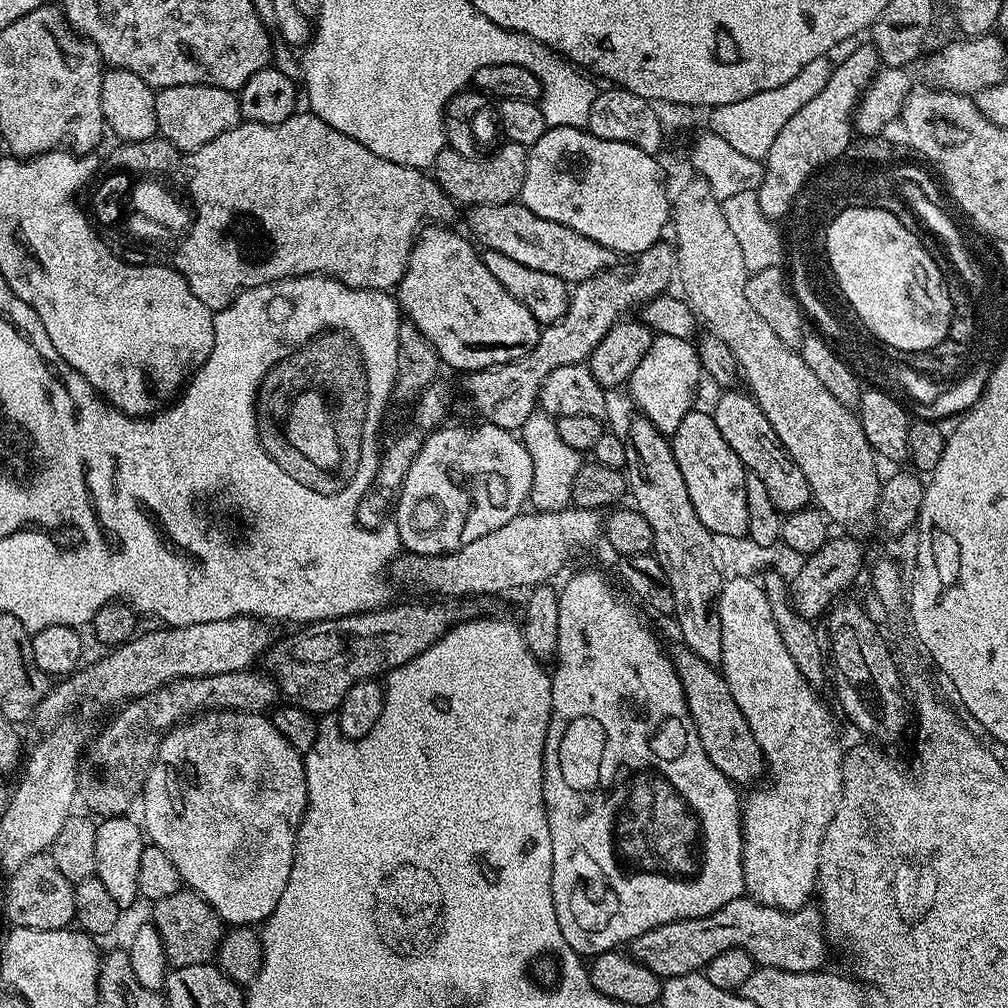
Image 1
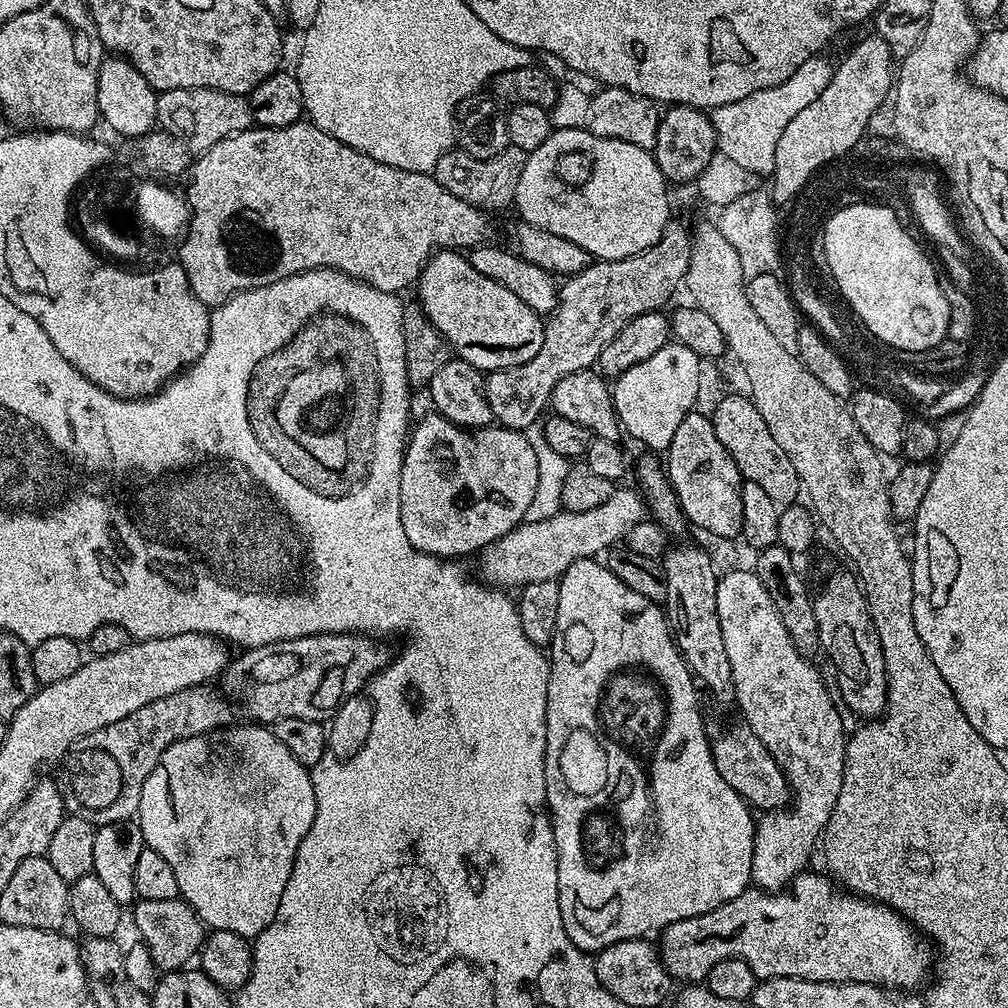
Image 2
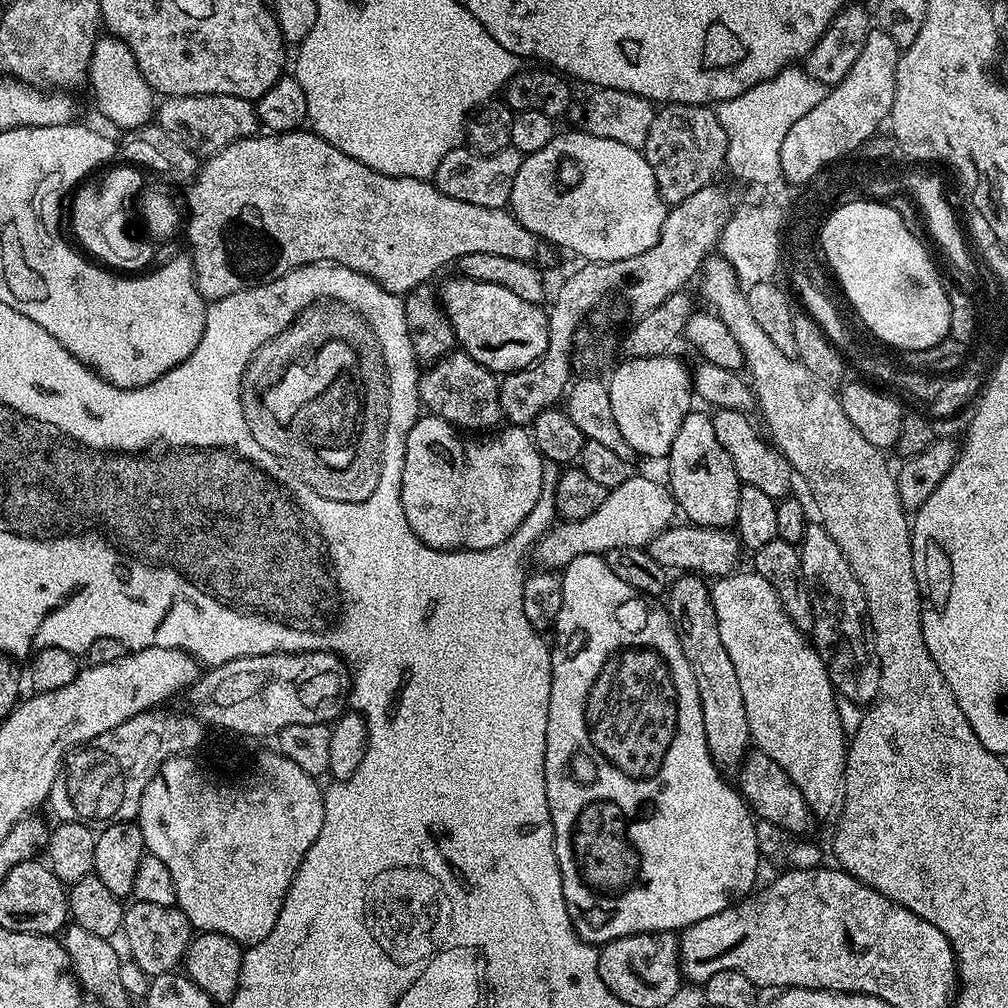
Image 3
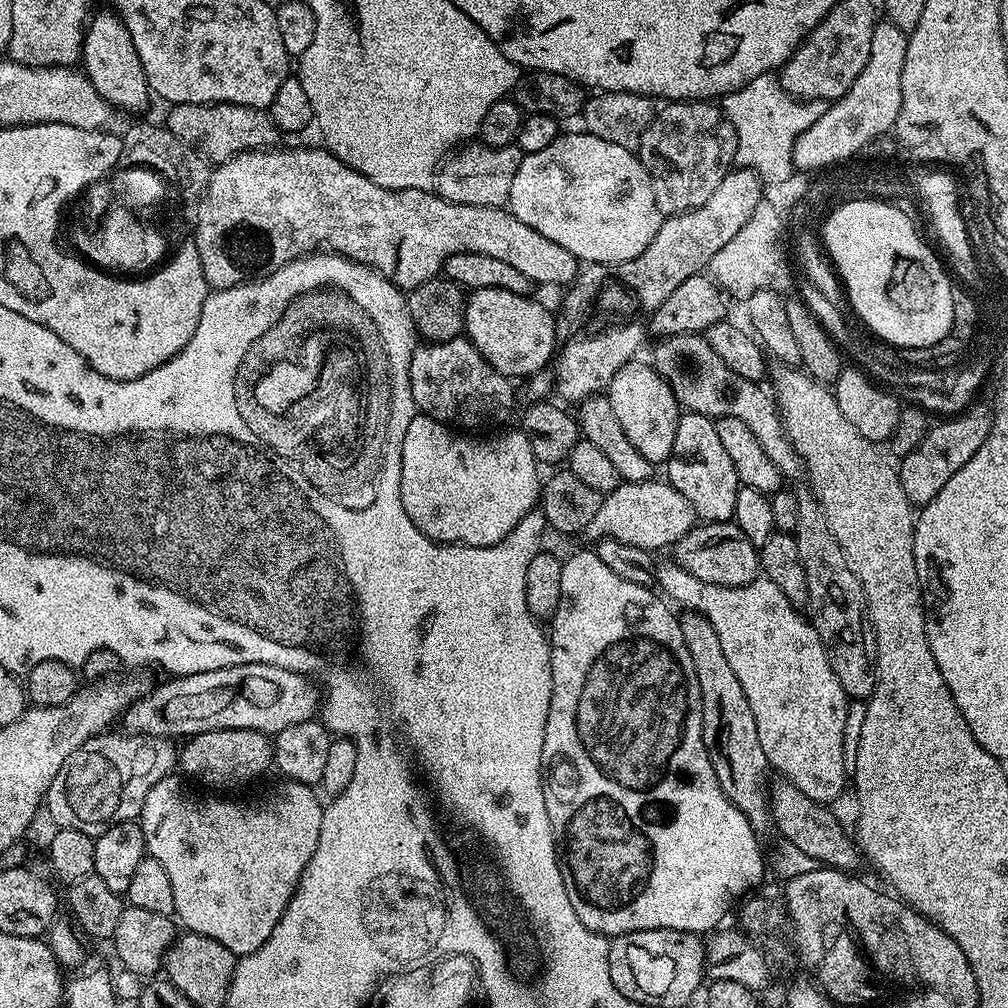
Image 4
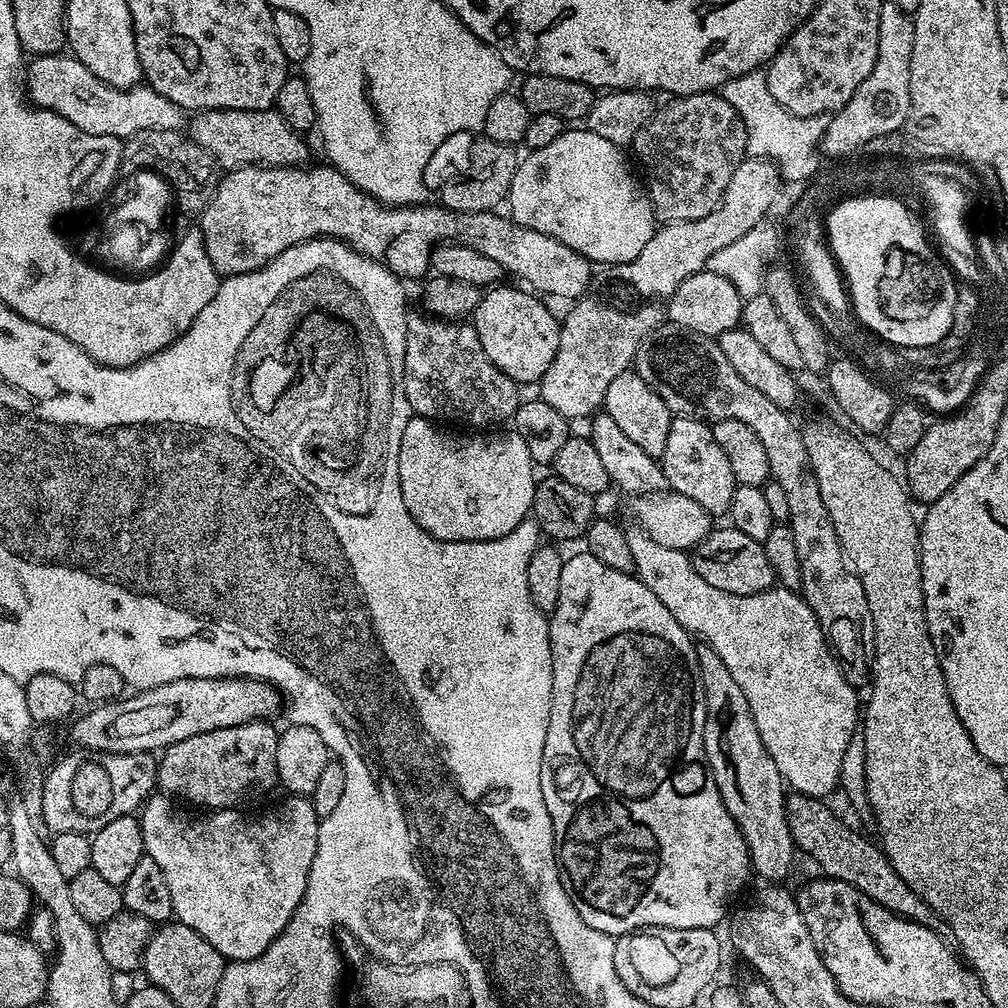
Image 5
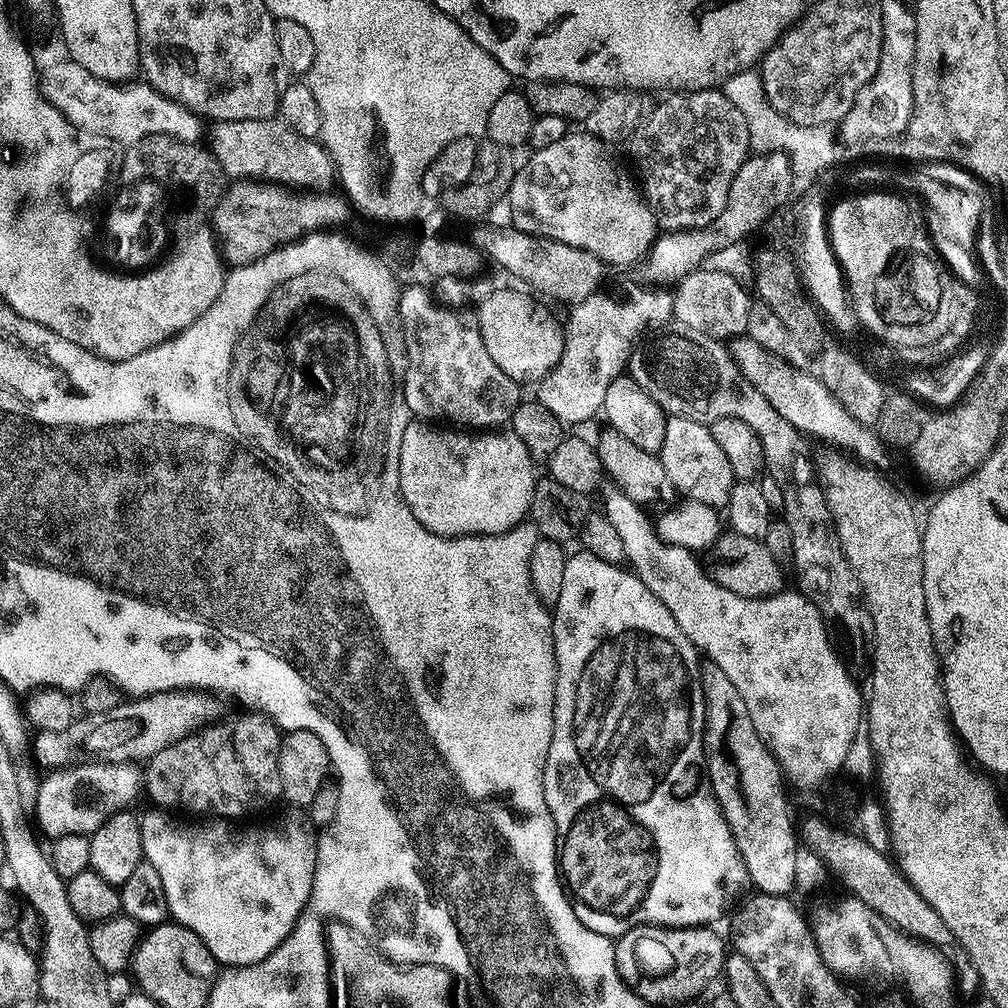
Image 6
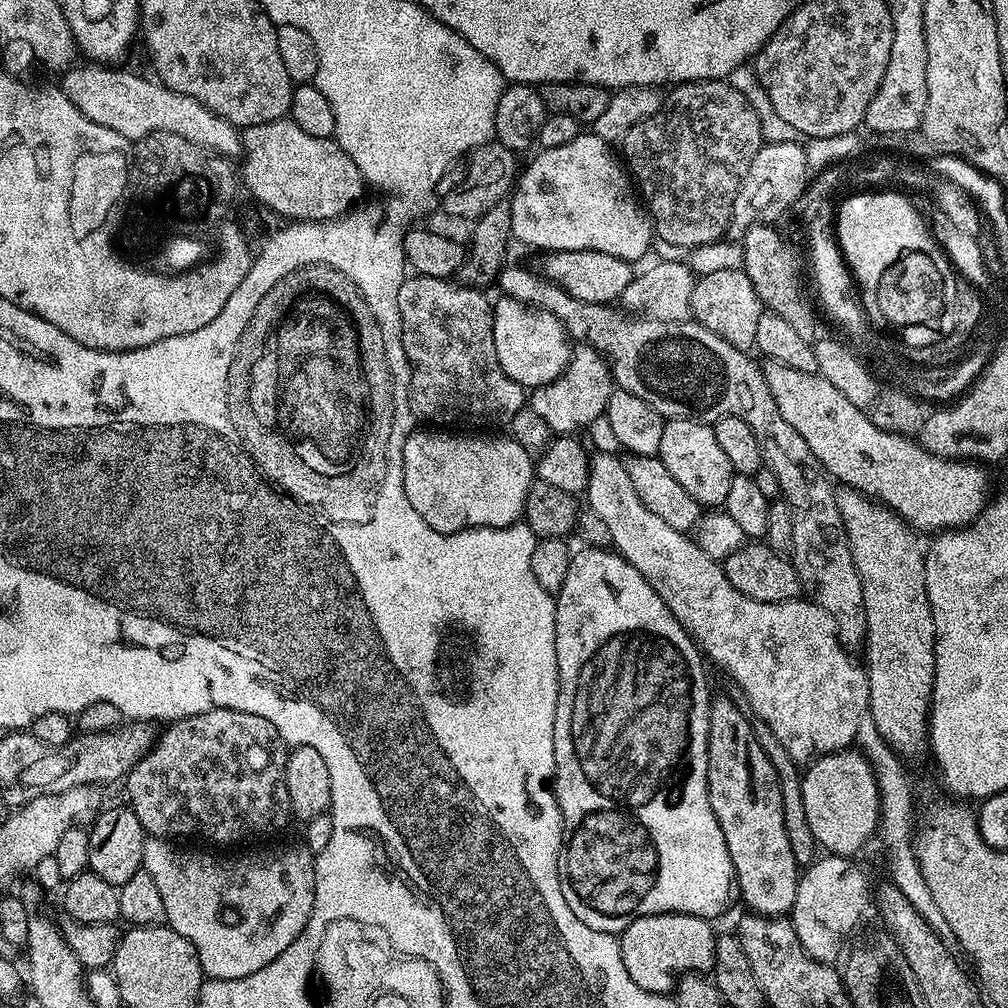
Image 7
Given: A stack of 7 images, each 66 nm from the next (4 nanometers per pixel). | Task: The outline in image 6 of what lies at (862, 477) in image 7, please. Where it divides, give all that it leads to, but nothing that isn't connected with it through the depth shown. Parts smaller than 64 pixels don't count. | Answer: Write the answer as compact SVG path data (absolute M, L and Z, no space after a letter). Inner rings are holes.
M747 334L735 336L730 342L730 351L734 362L750 384L766 397L766 402L770 402L770 406L774 406L782 418L786 418L786 422L790 422L790 426L804 433L805 437L813 441L825 440L832 444L828 446L849 448L844 450L868 466L880 466L883 462L886 448L880 437L869 425L858 423L846 410L846 406L842 406L842 402L838 402L838 398L826 390L823 382L813 373L811 376L811 371L795 368L790 362L770 354L770 350L758 346L758 342L754 342L754 338Z

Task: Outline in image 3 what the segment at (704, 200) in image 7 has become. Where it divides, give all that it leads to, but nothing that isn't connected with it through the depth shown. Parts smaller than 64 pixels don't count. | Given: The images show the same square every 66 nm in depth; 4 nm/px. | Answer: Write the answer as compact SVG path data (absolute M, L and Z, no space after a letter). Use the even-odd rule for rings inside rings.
M665 103L650 125L650 134L646 134L642 151L646 162L650 162L650 170L654 170L665 205L681 204L690 198L690 194L698 194L698 190L709 187L720 168L722 172L726 158L726 130L722 130L722 122L718 122L711 107Z

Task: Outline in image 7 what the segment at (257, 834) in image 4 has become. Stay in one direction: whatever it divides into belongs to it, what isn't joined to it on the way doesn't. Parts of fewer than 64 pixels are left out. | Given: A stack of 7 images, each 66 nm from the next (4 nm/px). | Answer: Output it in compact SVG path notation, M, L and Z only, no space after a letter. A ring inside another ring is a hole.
M164 838L145 839L142 868L154 878L162 894L167 927L192 943L205 977L237 980L254 970L262 970L262 966L274 962L294 938L305 935L316 893L316 861L307 846L297 843L289 848L268 848L236 861L228 856L211 856L208 852L183 852L172 844L175 843Z

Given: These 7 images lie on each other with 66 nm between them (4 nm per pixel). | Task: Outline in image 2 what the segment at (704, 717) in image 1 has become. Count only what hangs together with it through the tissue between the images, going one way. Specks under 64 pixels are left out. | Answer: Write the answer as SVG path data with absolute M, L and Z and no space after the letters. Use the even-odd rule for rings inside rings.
M737 722L729 728L718 729L716 733L713 731L710 743L714 766L718 766L718 774L726 778L726 786L737 792L745 804L753 809L760 808L759 811L765 813L783 809L789 803L788 779L778 766L778 762L774 762L774 754L770 754L766 746L762 746L762 738L758 738L758 734L754 734L754 730L750 730L748 724Z

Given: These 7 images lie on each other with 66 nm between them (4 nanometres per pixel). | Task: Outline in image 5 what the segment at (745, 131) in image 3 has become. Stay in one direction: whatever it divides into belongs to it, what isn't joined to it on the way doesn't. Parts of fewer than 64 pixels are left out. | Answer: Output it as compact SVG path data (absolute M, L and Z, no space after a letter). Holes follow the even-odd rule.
M763 71L747 72L744 76L726 82L719 88L718 95L726 102L730 102L738 118L742 118L746 126L746 146L749 157L779 162L781 175L787 181L790 179L804 182L817 171L816 148L807 140L805 121L801 117L790 114L778 102L774 102L774 94L770 94L768 77Z

